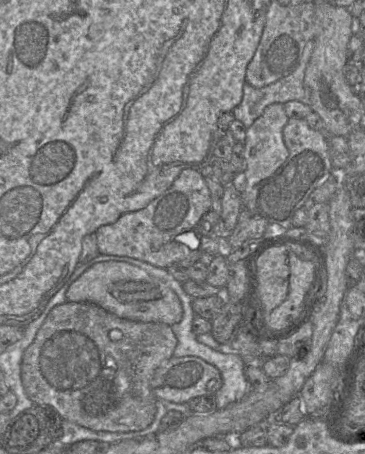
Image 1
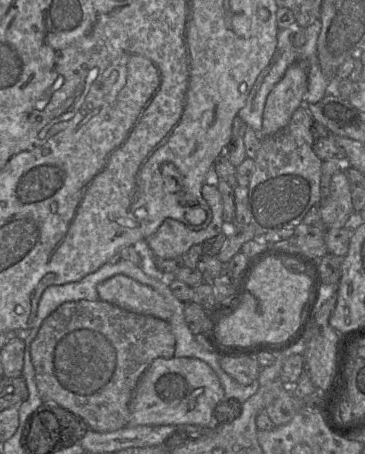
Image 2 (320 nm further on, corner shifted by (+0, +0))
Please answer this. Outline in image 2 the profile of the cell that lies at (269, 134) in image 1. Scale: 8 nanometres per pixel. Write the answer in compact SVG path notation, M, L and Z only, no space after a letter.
M305 61L295 62L288 67L282 79L268 94L263 110L260 135L267 137L284 128L290 121L294 111L303 104L303 95L307 91L309 65Z

